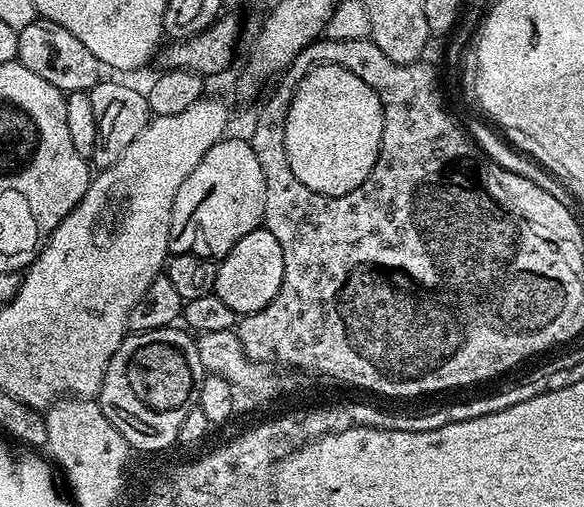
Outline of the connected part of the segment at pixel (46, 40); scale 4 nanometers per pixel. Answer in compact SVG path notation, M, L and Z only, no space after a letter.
M46 19L35 20L18 33L18 57L22 66L36 72L63 93L90 90L101 81L102 65L92 52L66 28Z

